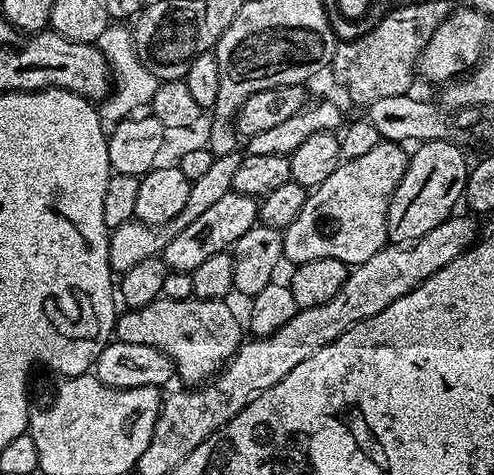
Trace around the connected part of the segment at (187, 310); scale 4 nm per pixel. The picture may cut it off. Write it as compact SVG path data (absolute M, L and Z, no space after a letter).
M165 300L141 308L128 308L116 318L115 339L155 346L171 359L175 375L184 386L199 386L212 379L242 343L242 320L224 300Z

